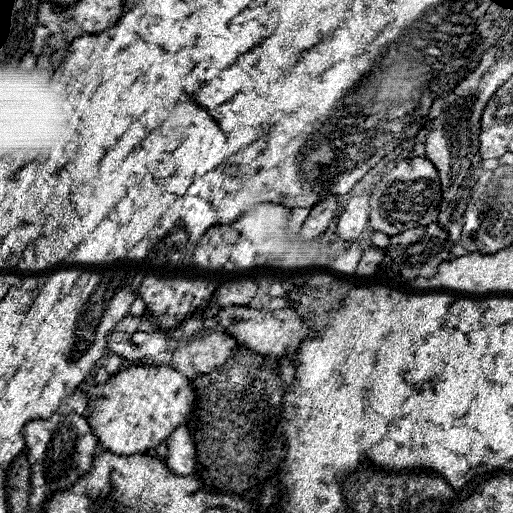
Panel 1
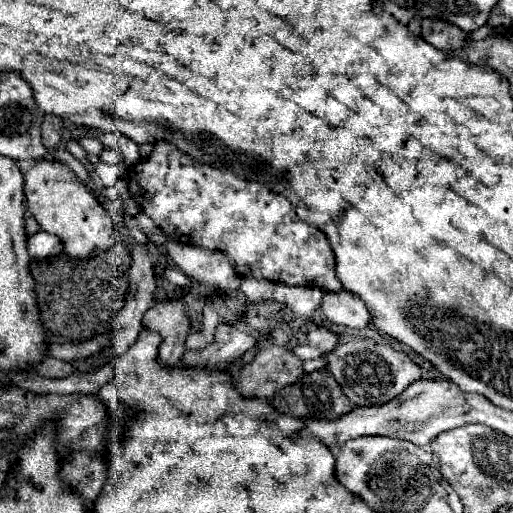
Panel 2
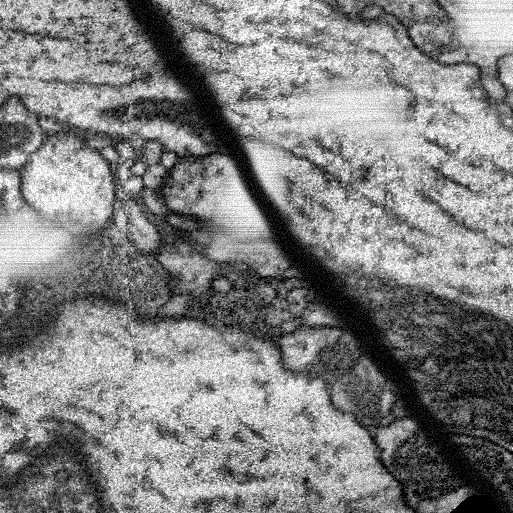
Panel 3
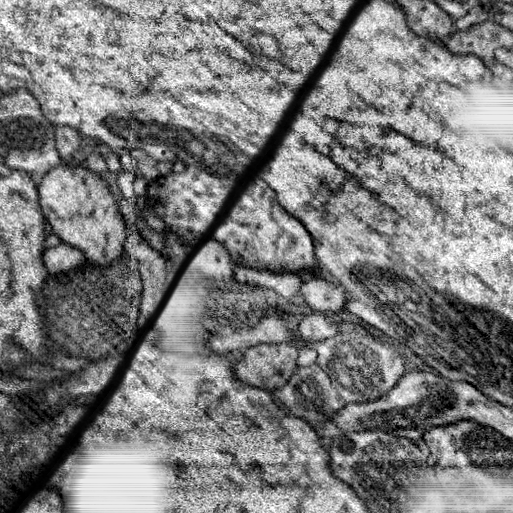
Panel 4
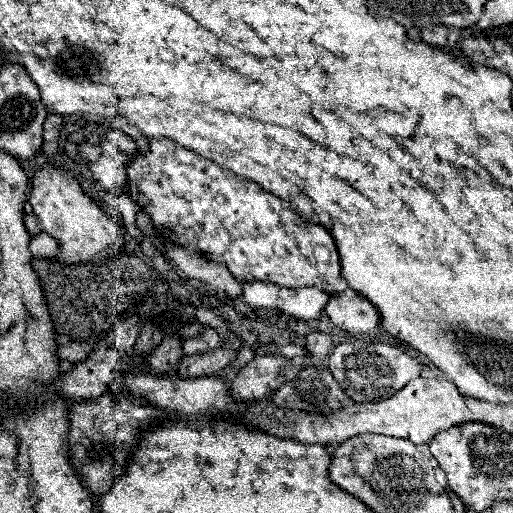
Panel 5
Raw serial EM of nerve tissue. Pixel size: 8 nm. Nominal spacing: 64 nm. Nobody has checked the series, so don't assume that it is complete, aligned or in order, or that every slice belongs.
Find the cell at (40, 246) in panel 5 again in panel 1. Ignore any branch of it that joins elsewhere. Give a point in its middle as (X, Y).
(181, 459)

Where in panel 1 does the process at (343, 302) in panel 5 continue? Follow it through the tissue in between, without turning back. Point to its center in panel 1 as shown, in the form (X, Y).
(318, 219)

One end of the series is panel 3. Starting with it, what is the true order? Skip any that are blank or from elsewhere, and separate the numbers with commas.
3, 1, 4, 2, 5

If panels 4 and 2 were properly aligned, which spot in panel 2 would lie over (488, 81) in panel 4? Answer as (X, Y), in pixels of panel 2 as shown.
(503, 92)

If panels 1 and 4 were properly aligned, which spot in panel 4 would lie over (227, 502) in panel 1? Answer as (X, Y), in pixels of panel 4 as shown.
(27, 316)

